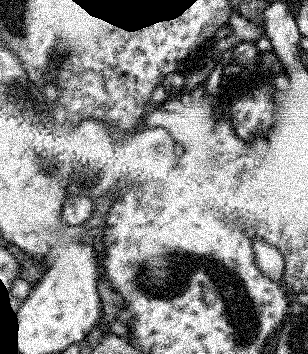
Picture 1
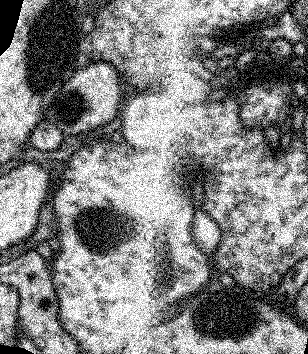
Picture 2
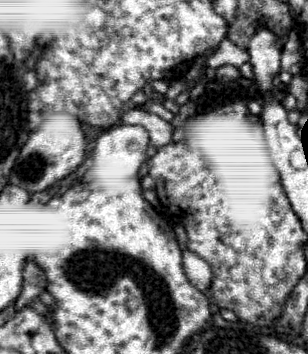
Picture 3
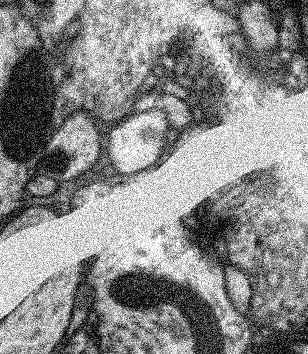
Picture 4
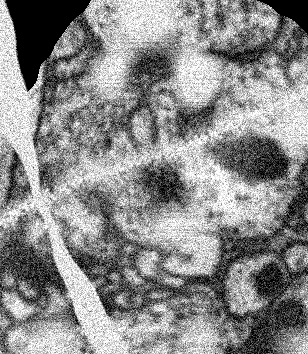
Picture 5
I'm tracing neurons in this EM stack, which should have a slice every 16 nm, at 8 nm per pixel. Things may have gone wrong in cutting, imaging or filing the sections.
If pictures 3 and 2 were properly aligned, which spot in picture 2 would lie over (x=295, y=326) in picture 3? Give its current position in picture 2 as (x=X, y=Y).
(x=289, y=297)

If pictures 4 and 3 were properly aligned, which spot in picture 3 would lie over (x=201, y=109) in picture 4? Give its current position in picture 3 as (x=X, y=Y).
(x=181, y=132)

